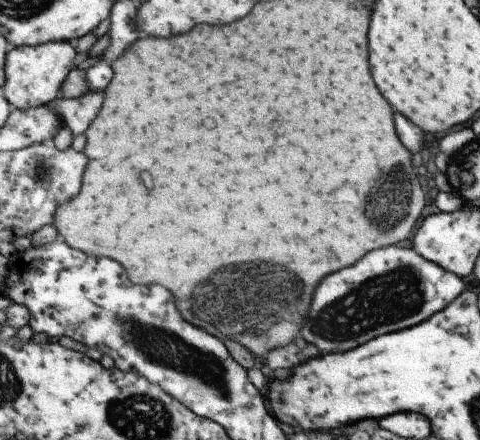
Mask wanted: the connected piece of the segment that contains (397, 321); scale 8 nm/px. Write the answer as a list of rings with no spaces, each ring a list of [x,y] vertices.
[[[394,246],[374,249],[368,257],[364,257],[364,261],[360,261],[360,265],[350,265],[348,269],[340,269],[340,273],[332,273],[332,277],[324,277],[324,285],[316,289],[316,297],[312,299],[308,325],[304,325],[301,337],[316,345],[316,349],[320,345],[322,353],[348,351],[382,333],[400,331],[423,322],[444,309],[464,289],[456,274],[420,257],[412,248]]]

